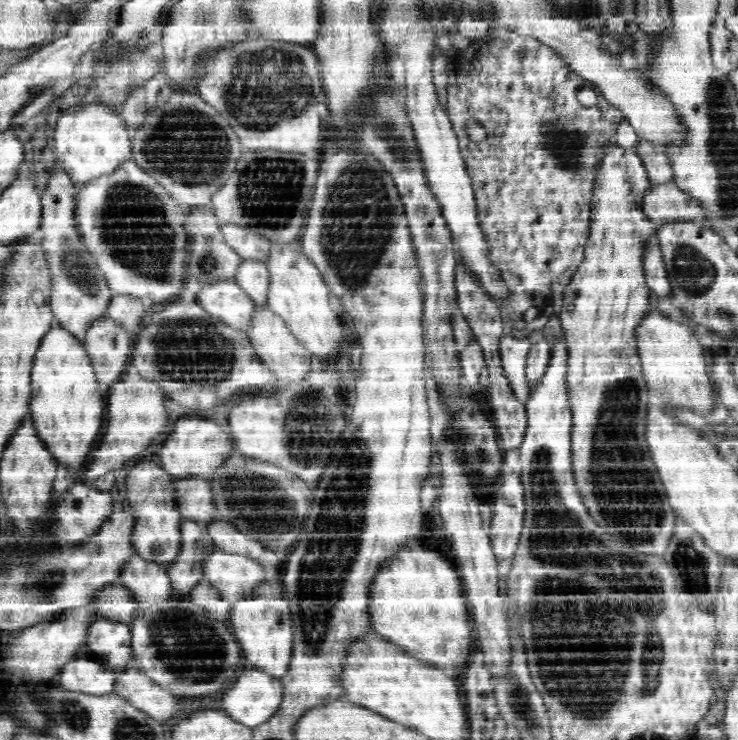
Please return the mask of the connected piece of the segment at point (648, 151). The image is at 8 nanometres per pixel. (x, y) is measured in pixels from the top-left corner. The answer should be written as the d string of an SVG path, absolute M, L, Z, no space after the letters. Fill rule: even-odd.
M639 142L639 144L641 144L643 163L649 172L650 181L654 186L675 184L673 162L665 149L646 142Z

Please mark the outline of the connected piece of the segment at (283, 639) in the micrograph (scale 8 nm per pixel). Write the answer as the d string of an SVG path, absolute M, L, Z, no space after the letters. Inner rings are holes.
M279 580L268 582L254 597L248 597L245 601L234 603L234 610L231 611L232 628L238 636L241 649L246 660L276 678L282 678L290 668L293 648L293 626L291 620L291 606L284 599L283 592L280 592L282 585Z

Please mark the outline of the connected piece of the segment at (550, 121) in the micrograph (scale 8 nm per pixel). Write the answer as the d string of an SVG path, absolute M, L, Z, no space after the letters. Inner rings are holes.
M508 28L490 29L485 36L471 38L468 47L456 48L456 52L452 54L451 61L448 64L450 76L447 82L447 102L446 111L450 117L454 131L458 135L460 151L466 166L468 174L474 176L471 178L475 201L477 204L478 226L482 231L483 242L486 243L487 252L486 262L490 267L490 271L494 271L494 279L498 279L499 286L502 287L502 300L499 301L501 315L506 326L516 327L518 329L526 328L526 320L524 314L528 308L538 308L542 310L552 303L552 284L564 284L565 288L577 273L578 267L583 262L586 250L587 229L590 220L590 204L593 198L594 180L596 168L598 168L598 160L602 159L603 150L606 149L608 137L614 136L619 123L623 120L624 115L618 107L613 104L609 106L583 106L578 99L576 93L586 85L596 89L592 82L588 82L583 76L577 72L566 68L566 65L554 51L550 50L540 40L530 36L523 36L521 33L512 31ZM476 120L484 130L486 130L486 140L482 142L472 142L468 136L468 128L466 122Z

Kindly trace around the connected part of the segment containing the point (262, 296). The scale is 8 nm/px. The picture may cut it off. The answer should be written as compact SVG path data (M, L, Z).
M247 260L237 270L235 281L249 293L258 307L267 306L270 290L271 268L266 261Z

